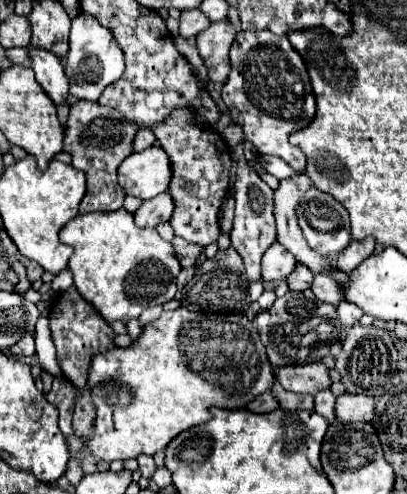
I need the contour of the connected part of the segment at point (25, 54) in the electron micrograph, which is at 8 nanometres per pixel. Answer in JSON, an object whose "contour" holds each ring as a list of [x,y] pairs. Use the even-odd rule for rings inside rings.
{"contour":[[[27,47],[25,49],[13,49],[13,51],[7,51],[7,57],[9,57],[9,61],[11,61],[11,65],[25,65],[25,67],[29,67],[31,65],[31,57],[29,57],[29,51],[27,51]]]}

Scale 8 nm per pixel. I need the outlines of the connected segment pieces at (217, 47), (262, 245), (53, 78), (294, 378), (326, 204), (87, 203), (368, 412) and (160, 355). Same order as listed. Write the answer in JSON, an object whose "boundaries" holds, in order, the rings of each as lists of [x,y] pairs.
{"boundaries":[[[[229,21],[211,23],[209,31],[197,35],[197,49],[209,71],[209,79],[215,83],[223,85],[229,77],[231,71],[229,49],[233,39],[235,39],[235,27]]],[[[237,165],[231,171],[231,193],[235,195],[237,207],[235,207],[235,221],[231,231],[231,245],[241,255],[245,263],[245,275],[249,281],[261,281],[261,257],[265,251],[277,241],[277,227],[275,227],[275,215],[273,215],[273,189],[253,171],[241,165]]],[[[29,47],[31,55],[33,55],[33,71],[35,77],[39,81],[39,85],[45,89],[45,93],[51,97],[51,101],[55,105],[67,103],[69,99],[69,79],[59,63],[59,59],[55,55],[49,55],[47,51],[33,51],[33,47]]],[[[323,363],[281,367],[277,369],[277,381],[283,385],[285,391],[309,393],[309,395],[315,395],[317,391],[331,387],[329,369]]],[[[311,187],[301,197],[301,203],[297,205],[297,221],[299,221],[299,227],[303,229],[303,235],[305,235],[307,243],[309,243],[309,247],[313,247],[315,251],[321,251],[323,255],[335,257],[351,241],[351,235],[349,235],[349,215],[347,215],[345,207],[333,195],[323,193],[317,187]]],[[[77,101],[71,105],[69,121],[65,127],[65,151],[73,157],[73,167],[83,171],[89,179],[95,179],[95,193],[87,193],[81,201],[79,211],[117,211],[123,205],[125,191],[117,183],[117,167],[133,153],[133,139],[137,125],[127,121],[117,109],[103,107],[99,103]]],[[[343,393],[337,397],[337,421],[353,423],[353,421],[373,421],[375,417],[375,401],[367,395],[351,395]]],[[[185,307],[163,311],[157,321],[143,327],[135,345],[127,349],[117,347],[93,357],[87,387],[97,407],[97,419],[95,435],[89,439],[89,451],[107,463],[115,459],[135,459],[141,453],[155,455],[179,433],[207,423],[211,419],[211,407],[245,409],[249,401],[271,391],[273,385],[275,369],[267,359],[257,329],[245,315],[191,313]]]]}

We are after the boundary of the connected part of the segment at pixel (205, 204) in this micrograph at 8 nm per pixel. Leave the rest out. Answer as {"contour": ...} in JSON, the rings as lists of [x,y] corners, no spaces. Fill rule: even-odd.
{"contour":[[[193,109],[173,111],[161,123],[153,125],[151,131],[157,135],[161,147],[173,163],[173,183],[169,185],[169,193],[177,203],[177,211],[169,223],[175,235],[187,239],[189,243],[201,243],[201,247],[215,243],[221,233],[219,213],[223,197],[229,191],[229,169],[233,165],[225,139],[215,129],[209,131],[195,125]]]}

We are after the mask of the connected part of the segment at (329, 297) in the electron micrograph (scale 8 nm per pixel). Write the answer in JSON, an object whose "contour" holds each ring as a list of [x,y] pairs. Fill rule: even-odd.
{"contour":[[[317,275],[311,289],[313,289],[315,297],[323,303],[339,305],[341,301],[345,301],[345,291],[341,289],[341,285],[333,283],[333,279],[327,279],[327,275]]]}

